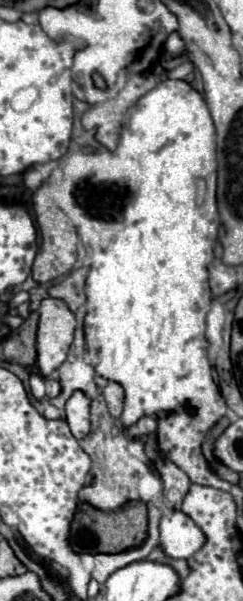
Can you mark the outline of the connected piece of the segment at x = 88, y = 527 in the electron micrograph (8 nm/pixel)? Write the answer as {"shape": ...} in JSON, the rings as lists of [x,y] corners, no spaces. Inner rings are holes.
{"shape":[[[141,500],[127,502],[121,510],[115,510],[115,512],[103,512],[89,506],[87,502],[79,502],[75,518],[79,520],[73,520],[69,540],[73,542],[71,546],[77,552],[93,552],[93,554],[95,552],[107,552],[107,554],[121,552],[125,548],[139,546],[147,536],[147,508],[145,508],[145,502]],[[75,542],[81,542],[81,544],[75,544]]]}

